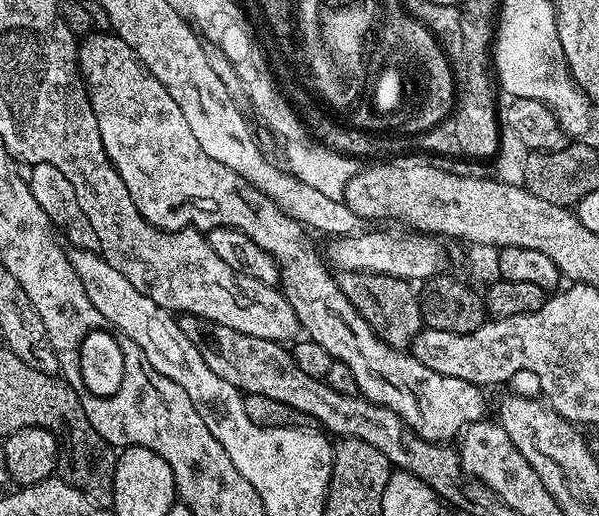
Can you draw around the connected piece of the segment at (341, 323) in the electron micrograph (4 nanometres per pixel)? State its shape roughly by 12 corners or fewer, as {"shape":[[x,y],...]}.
{"shape":[[305,227],[270,255],[307,339],[428,442],[481,421],[485,391],[387,345]]}

